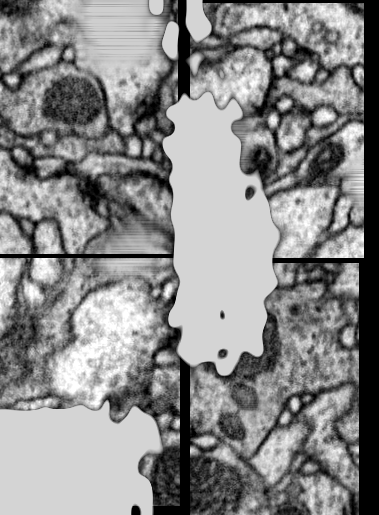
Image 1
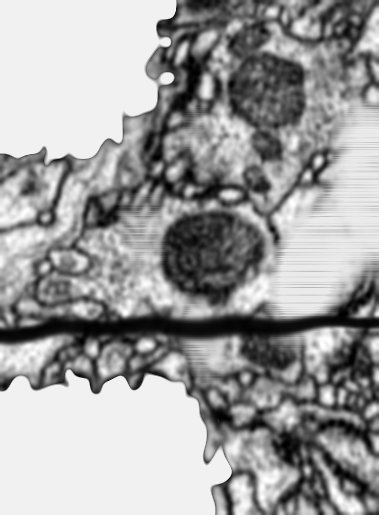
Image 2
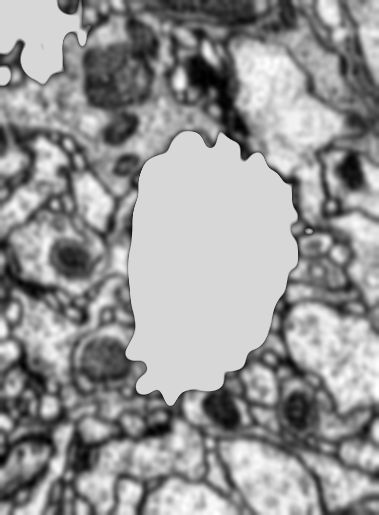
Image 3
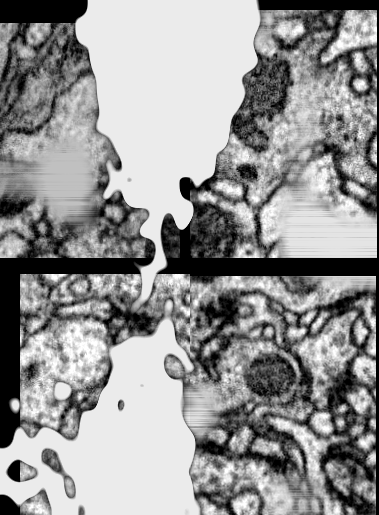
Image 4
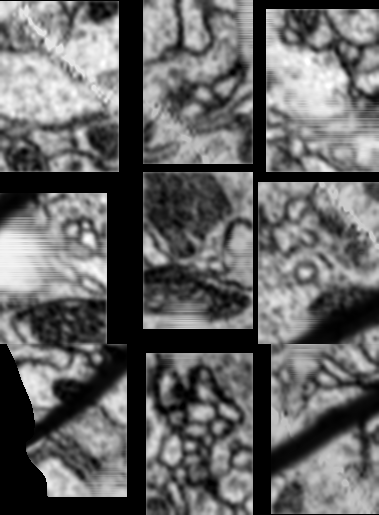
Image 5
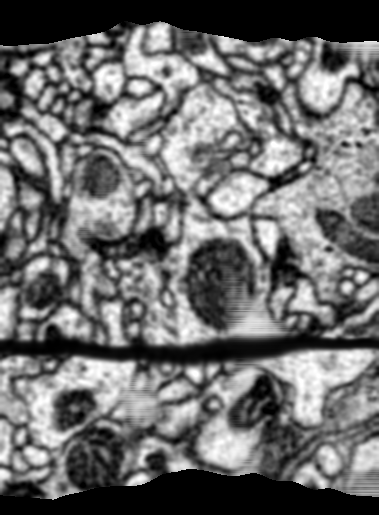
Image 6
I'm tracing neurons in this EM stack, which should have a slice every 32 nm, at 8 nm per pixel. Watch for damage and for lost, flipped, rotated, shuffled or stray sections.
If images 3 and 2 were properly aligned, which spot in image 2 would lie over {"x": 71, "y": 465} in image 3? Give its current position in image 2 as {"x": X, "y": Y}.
{"x": 300, "y": 454}

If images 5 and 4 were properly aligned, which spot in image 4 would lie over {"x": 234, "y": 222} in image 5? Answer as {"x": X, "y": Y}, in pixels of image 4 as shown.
{"x": 284, "y": 53}

